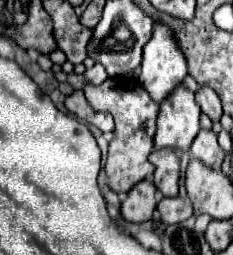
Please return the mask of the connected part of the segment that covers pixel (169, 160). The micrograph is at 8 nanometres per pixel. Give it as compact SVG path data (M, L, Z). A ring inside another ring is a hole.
M171 148L153 150L149 162L155 166L155 186L163 196L177 196L179 192L179 156Z

